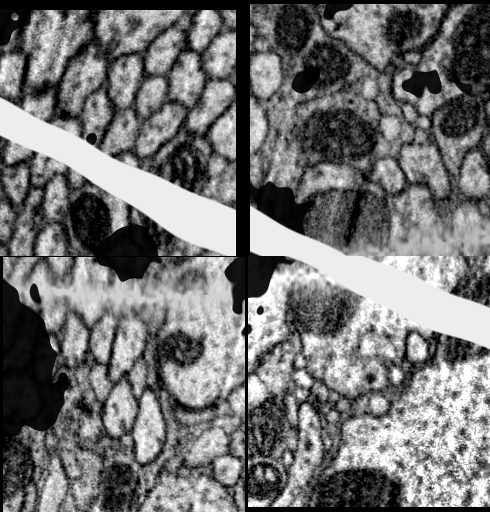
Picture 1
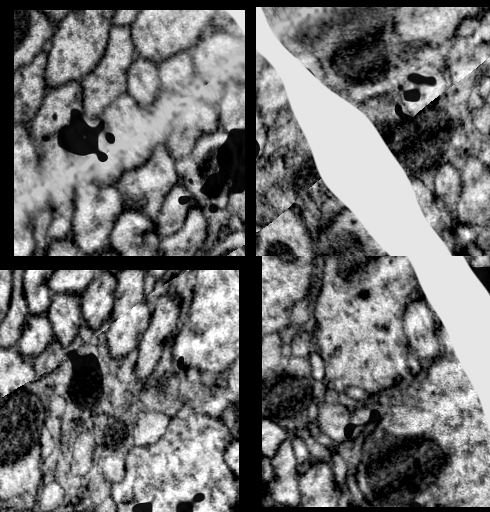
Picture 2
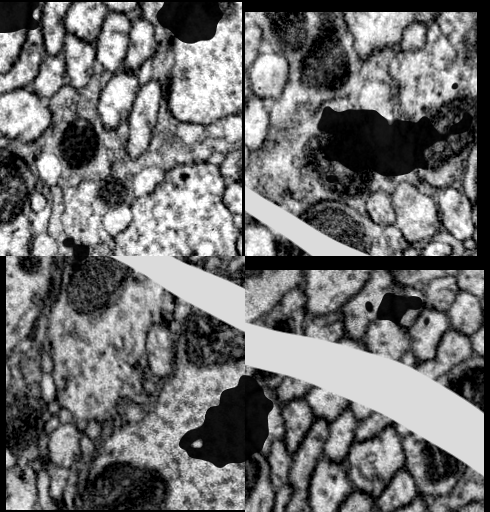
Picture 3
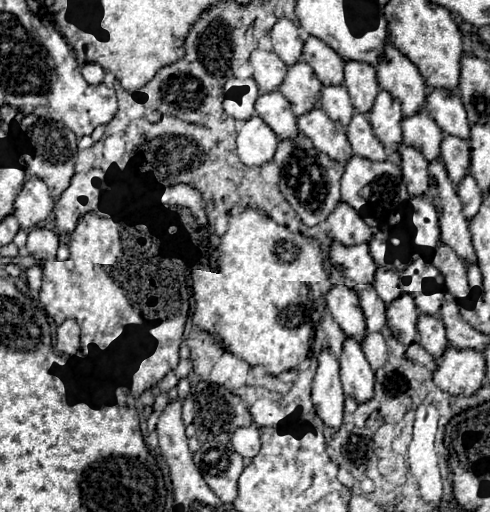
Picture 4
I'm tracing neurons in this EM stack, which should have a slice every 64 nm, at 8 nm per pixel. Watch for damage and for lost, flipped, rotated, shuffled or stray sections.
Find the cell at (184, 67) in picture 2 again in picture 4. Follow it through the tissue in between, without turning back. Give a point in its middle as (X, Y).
(327, 66)

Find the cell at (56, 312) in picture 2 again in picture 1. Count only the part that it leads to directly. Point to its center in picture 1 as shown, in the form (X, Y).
(75, 341)

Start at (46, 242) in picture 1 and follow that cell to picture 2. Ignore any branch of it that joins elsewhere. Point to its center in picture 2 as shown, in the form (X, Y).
(99, 207)

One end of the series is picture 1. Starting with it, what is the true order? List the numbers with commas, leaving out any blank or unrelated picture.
1, 4, 3, 2

